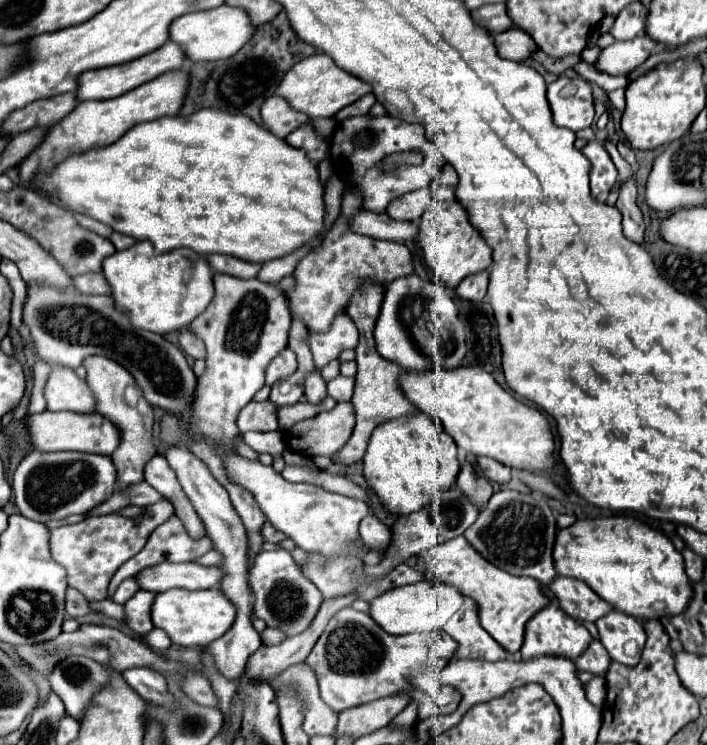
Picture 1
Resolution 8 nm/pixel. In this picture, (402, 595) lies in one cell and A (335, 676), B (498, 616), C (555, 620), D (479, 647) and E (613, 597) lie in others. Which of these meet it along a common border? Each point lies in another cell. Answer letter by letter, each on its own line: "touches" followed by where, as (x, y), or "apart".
A: touches (383, 628)
B: touches (452, 585)
C: apart
D: touches (453, 613)
E: apart

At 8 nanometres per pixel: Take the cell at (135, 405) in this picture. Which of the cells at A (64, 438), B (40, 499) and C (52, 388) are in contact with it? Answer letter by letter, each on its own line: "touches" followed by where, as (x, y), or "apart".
A: touches (115, 426)
B: touches (114, 470)
C: touches (91, 392)

